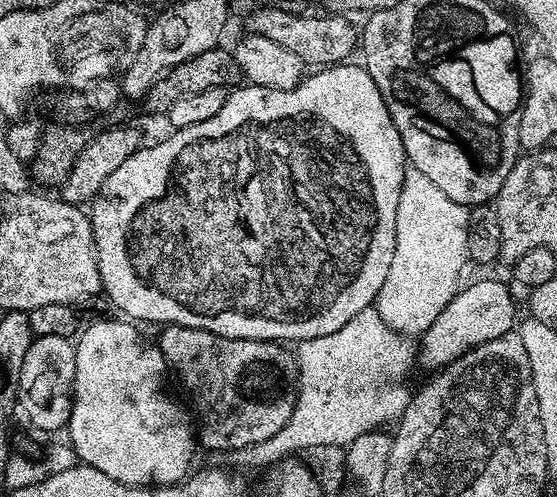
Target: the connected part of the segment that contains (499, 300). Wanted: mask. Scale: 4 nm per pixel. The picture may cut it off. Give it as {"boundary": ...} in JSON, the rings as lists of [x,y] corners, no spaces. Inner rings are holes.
{"boundary":[[[487,277],[464,289],[462,286],[445,307],[445,311],[441,311],[441,315],[437,315],[437,319],[433,319],[430,327],[422,333],[421,348],[417,353],[418,364],[431,369],[430,371],[438,371],[481,343],[501,339],[501,335],[512,332],[516,325],[515,297],[505,282]]]}

